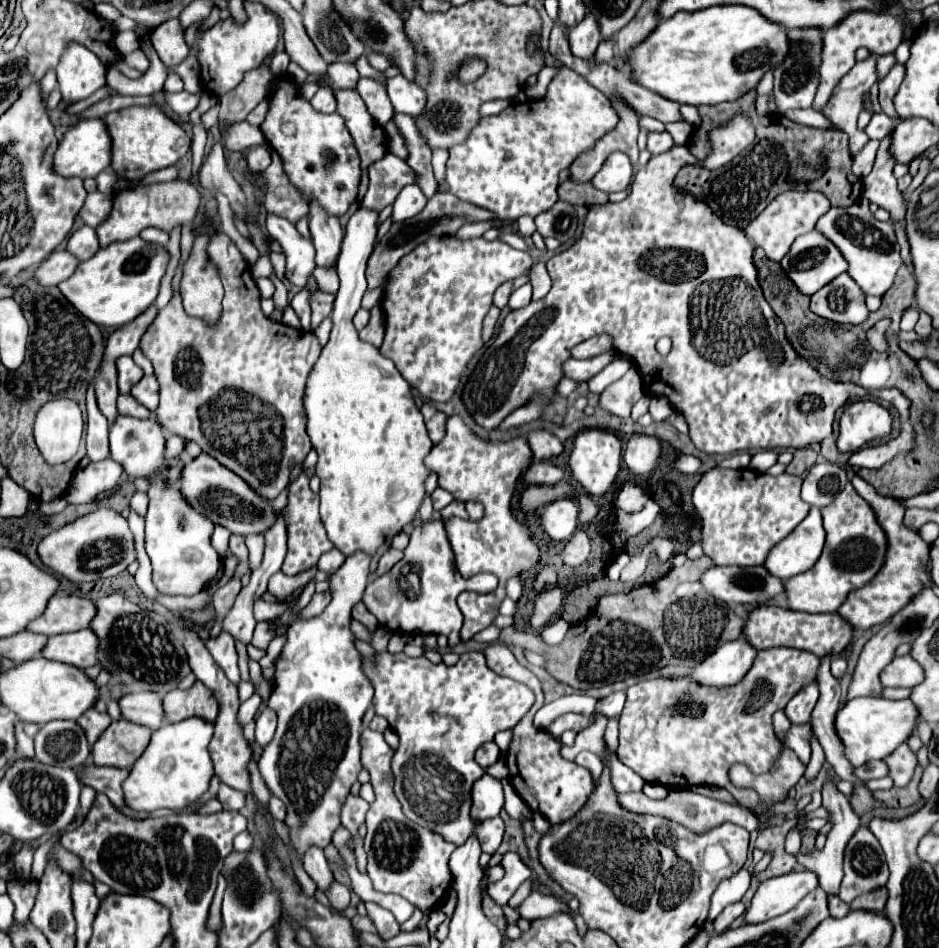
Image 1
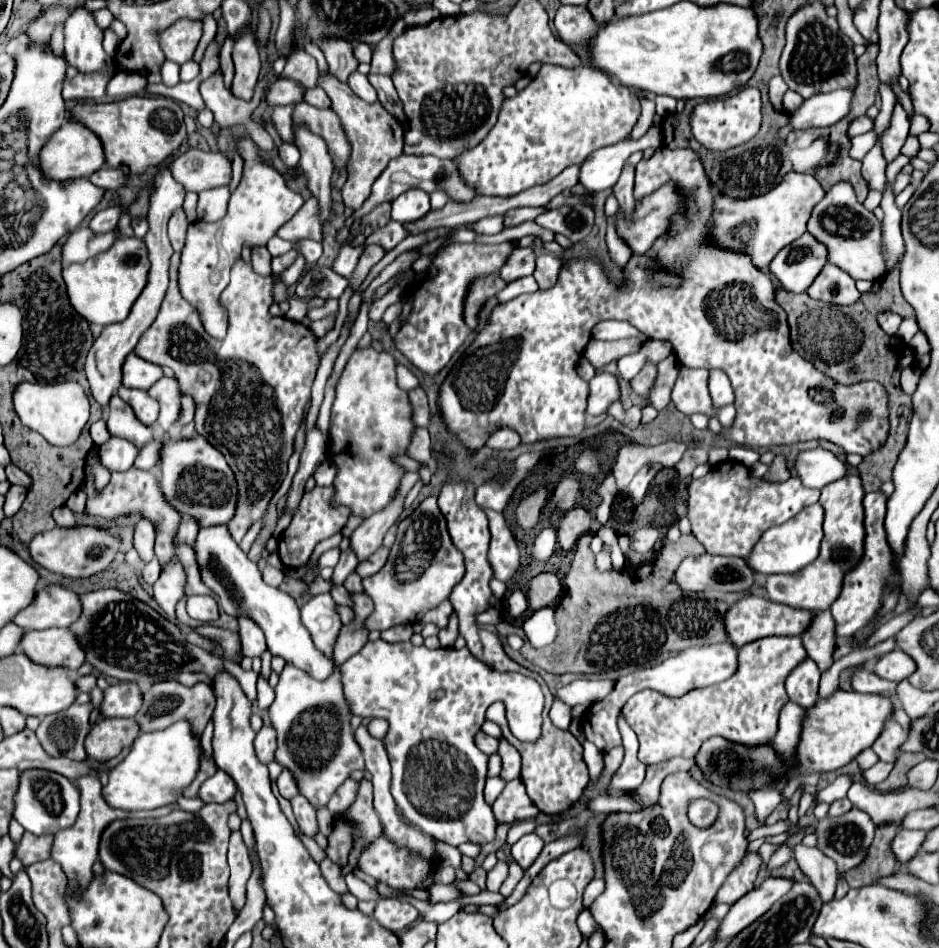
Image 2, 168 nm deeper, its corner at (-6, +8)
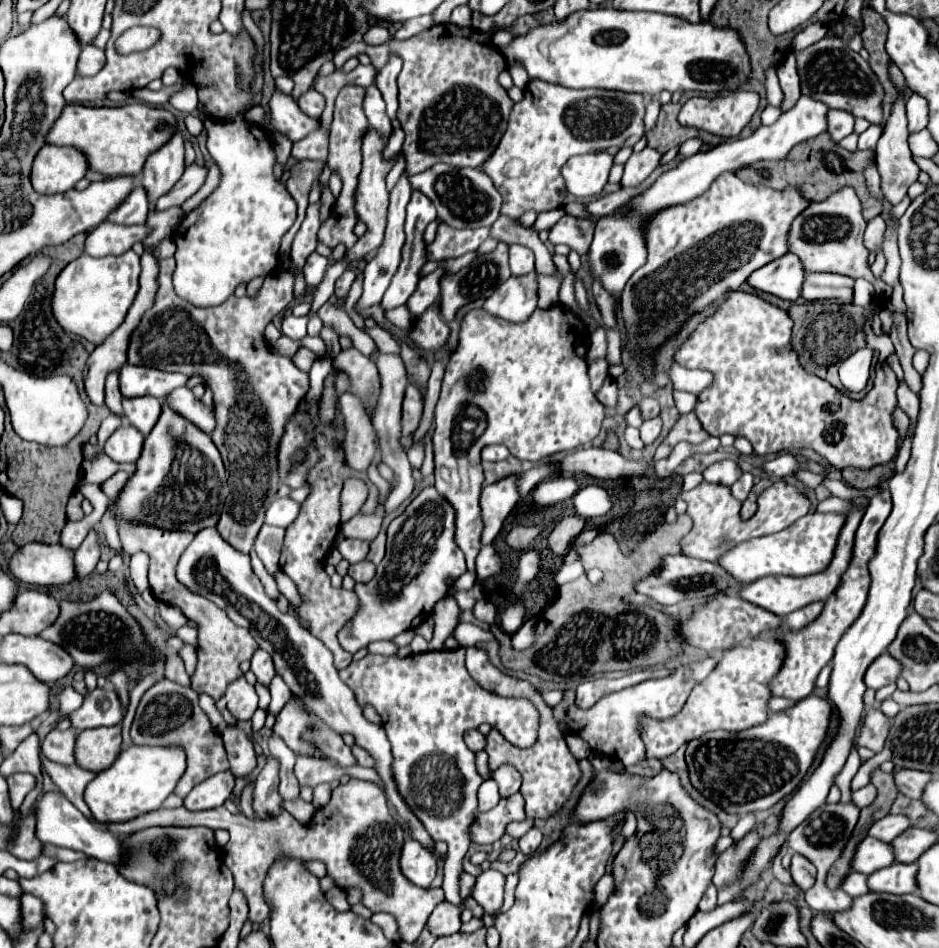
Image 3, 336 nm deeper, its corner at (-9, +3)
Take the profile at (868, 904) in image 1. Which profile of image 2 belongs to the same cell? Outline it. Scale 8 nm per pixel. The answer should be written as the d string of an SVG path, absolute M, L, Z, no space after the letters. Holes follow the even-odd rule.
M893 824L876 827L875 838L872 842L872 848L868 848L866 862L840 874L840 878L844 878L850 888L874 884L874 880L878 880L882 876L890 876L894 872L896 862L894 862L888 846L890 846L896 830L898 828Z

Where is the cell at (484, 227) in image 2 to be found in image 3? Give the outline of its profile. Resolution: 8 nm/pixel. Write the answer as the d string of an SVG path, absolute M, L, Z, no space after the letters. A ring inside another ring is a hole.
M437 219L437 237L427 245L429 261L443 261L451 257L461 257L469 251L475 251L489 235L491 227L479 229L455 229Z

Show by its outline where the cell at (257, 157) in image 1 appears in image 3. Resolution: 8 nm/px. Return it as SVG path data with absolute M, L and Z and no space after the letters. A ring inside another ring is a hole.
M319 129L319 133L311 133L311 137L305 137L297 143L293 143L291 157L293 159L327 159L327 133L325 129Z

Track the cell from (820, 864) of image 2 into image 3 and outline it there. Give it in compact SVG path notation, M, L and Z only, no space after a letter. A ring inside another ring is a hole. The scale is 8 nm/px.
M795 853L793 859L791 859L791 877L793 877L793 881L803 891L807 891L807 889L811 889L815 885L815 875L817 875L815 865L809 859L805 859L803 855Z

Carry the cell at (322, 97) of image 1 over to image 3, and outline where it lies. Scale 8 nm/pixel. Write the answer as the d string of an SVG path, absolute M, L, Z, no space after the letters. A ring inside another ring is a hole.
M309 89L307 93L303 93L303 97L297 103L303 109L303 113L307 113L309 117L315 117L315 119L319 119L321 113L323 113L323 109L325 109L323 95L317 93L315 89Z

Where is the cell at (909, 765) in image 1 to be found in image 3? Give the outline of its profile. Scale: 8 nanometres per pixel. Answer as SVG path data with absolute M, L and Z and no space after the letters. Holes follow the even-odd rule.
M867 709L861 735L857 737L859 747L867 747L873 753L879 753L891 731L891 719L879 709Z

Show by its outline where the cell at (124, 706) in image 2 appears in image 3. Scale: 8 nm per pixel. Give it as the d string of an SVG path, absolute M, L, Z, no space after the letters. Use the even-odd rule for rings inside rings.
M95 689L85 695L83 705L71 713L75 729L93 729L103 725L119 725L125 717L125 707L113 689Z

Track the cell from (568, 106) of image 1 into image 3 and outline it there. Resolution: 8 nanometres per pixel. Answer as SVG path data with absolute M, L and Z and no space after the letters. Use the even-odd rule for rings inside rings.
M531 79L525 87L525 97L515 103L511 111L511 119L505 135L501 137L497 149L491 157L481 165L483 173L487 173L493 185L499 189L503 197L501 215L519 217L527 209L535 211L551 211L563 207L567 197L567 189L563 189L561 167L573 157L593 151L607 151L611 147L619 149L625 145L635 145L643 137L643 117L645 117L645 97L639 93L619 93L607 89L567 89L563 85L555 85L543 79Z

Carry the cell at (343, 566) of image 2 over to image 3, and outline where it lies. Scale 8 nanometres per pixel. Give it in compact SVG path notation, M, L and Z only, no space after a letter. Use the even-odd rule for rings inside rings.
M345 539L337 545L337 549L343 555L343 559L347 559L349 563L357 563L357 561L363 561L367 557L369 543L359 541L359 539Z

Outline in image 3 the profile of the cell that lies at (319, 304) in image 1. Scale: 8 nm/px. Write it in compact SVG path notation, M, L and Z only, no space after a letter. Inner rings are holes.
M345 271L345 273L337 279L337 283L335 283L335 297L339 297L339 299L345 297L345 295L349 293L353 281L355 281L355 273L353 273L353 271Z

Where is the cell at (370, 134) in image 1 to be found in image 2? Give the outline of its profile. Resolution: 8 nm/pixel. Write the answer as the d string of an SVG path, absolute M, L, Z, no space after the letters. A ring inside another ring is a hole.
M326 74L324 78L318 78L318 86L322 86L324 92L330 96L332 108L338 114L340 124L346 134L346 140L350 144L350 158L346 164L348 178L342 186L342 198L344 198L346 206L356 210L356 208L360 208L360 204L364 204L364 200L368 200L368 192L372 190L376 176L380 176L380 172L384 172L384 168L388 166L388 160L394 160L396 156L402 154L404 130L402 130L402 124L394 116L390 116L382 108L380 102L366 104L350 90L348 84L334 80L334 76Z

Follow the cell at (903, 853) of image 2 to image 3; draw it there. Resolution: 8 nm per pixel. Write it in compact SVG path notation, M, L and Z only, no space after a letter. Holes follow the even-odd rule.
M867 837L857 847L857 853L853 859L853 871L871 875L893 863L895 863L895 851L893 851L891 843L879 841L875 837Z

